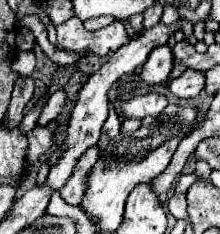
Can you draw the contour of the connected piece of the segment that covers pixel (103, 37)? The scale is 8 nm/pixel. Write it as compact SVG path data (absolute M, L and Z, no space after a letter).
M77 17L57 25L57 47L73 51L77 55L109 55L129 41L125 25L121 21L111 23L99 31L87 31Z

